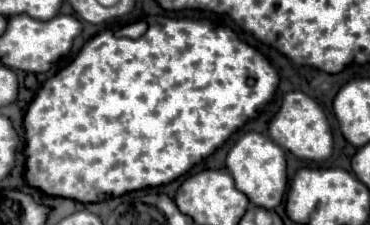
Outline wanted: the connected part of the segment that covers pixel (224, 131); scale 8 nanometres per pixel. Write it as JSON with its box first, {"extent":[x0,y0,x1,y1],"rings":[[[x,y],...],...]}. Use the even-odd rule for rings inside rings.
{"extent":[25,18,279,202],"rings":[[[167,18],[163,24],[153,24],[149,30],[137,38],[117,38],[111,30],[105,30],[97,36],[93,36],[77,54],[77,58],[65,66],[61,72],[57,72],[53,78],[49,78],[35,100],[29,104],[29,110],[25,114],[25,154],[27,154],[27,172],[25,178],[31,186],[43,190],[45,194],[51,196],[61,196],[61,198],[71,198],[77,202],[103,202],[113,196],[121,196],[125,192],[141,190],[141,188],[153,188],[153,186],[163,186],[185,172],[189,172],[195,164],[211,156],[233,132],[237,132],[247,120],[255,118],[271,100],[279,84],[279,74],[277,68],[253,46],[247,42],[241,42],[235,32],[225,26],[217,24],[211,20],[197,20],[197,18]]]}

